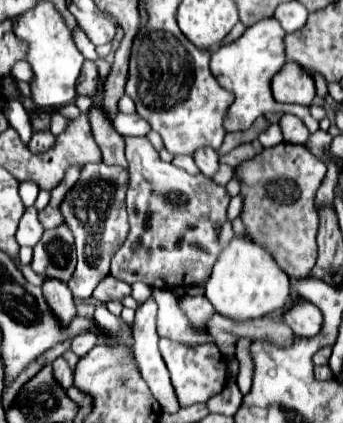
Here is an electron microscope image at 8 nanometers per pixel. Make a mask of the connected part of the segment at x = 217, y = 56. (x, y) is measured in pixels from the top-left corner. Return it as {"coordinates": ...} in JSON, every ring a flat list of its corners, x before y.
{"coordinates":[[264,19,254,23,244,31,240,39,234,43,222,45,210,55,210,71,216,77,216,81,234,93,234,103,228,107,226,117,224,117,224,129,226,131,246,131,260,115,266,115,270,111,276,113,294,113,302,119,308,127,310,134,319,130,319,122,310,114,309,107,297,104,281,104,274,101,272,91,270,91,270,79,280,67,286,63,284,59,284,29,276,19]]}

